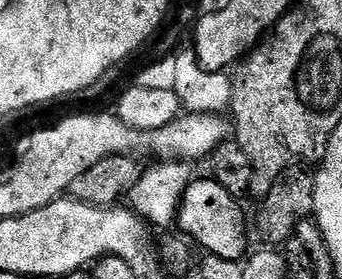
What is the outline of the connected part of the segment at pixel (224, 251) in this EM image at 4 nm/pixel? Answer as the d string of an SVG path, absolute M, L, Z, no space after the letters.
M207 177L193 178L184 194L184 201L180 204L179 230L189 240L194 241L197 248L205 247L203 250L207 254L243 260L250 251L250 227L249 224L248 227L244 224L244 211L236 203L239 203L237 196L226 193L226 189L222 189L222 185L218 185L214 180Z

